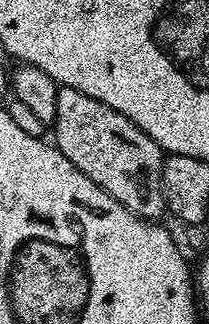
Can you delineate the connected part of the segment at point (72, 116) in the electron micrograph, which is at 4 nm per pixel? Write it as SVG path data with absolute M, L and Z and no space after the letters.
M60 88L57 95L53 132L55 132L53 144L61 151L61 155L65 155L65 159L69 159L69 163L73 163L77 171L93 179L93 183L97 183L101 191L117 199L121 207L133 211L138 217L148 219L162 218L159 216L168 212L167 200L163 194L163 159L165 156L163 149L157 143L153 143L153 139L149 139L149 135L145 135L145 131L141 131L141 127L137 127L125 115L113 111L113 107L81 91Z

